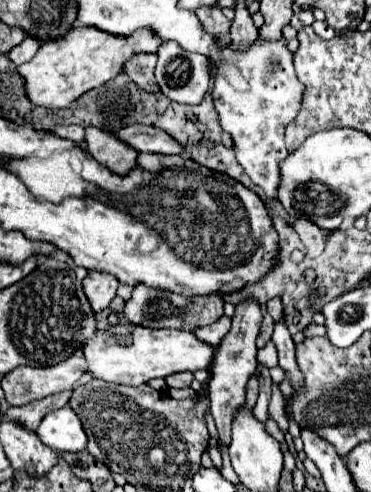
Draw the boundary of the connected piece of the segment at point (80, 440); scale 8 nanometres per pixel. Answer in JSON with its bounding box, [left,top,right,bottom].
[36,407,86,453]

